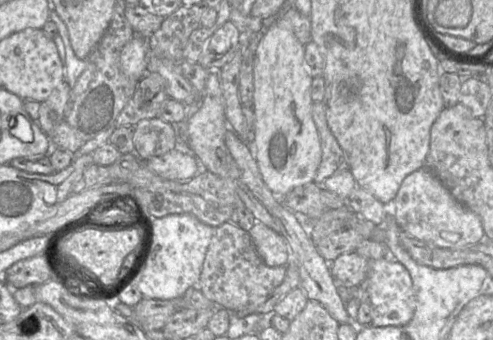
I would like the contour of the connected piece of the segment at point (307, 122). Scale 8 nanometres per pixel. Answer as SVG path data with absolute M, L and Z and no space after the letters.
M280 19L265 33L257 46L253 69L253 141L247 142L266 186L275 195L285 195L294 188L313 182L322 158L320 137L312 117L313 77L304 64L305 45L296 38L290 22Z

